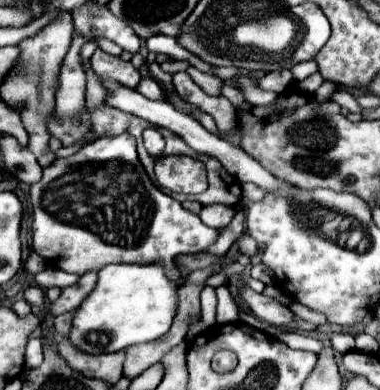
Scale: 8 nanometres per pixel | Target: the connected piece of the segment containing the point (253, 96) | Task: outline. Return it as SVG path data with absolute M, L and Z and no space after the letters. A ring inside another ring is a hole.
M247 75L239 77L239 87L243 89L247 103L251 103L251 105L271 105L277 99L277 93L273 93L273 91L265 93L265 91L261 91L259 85L257 85L257 81L251 79L251 77L247 77Z

